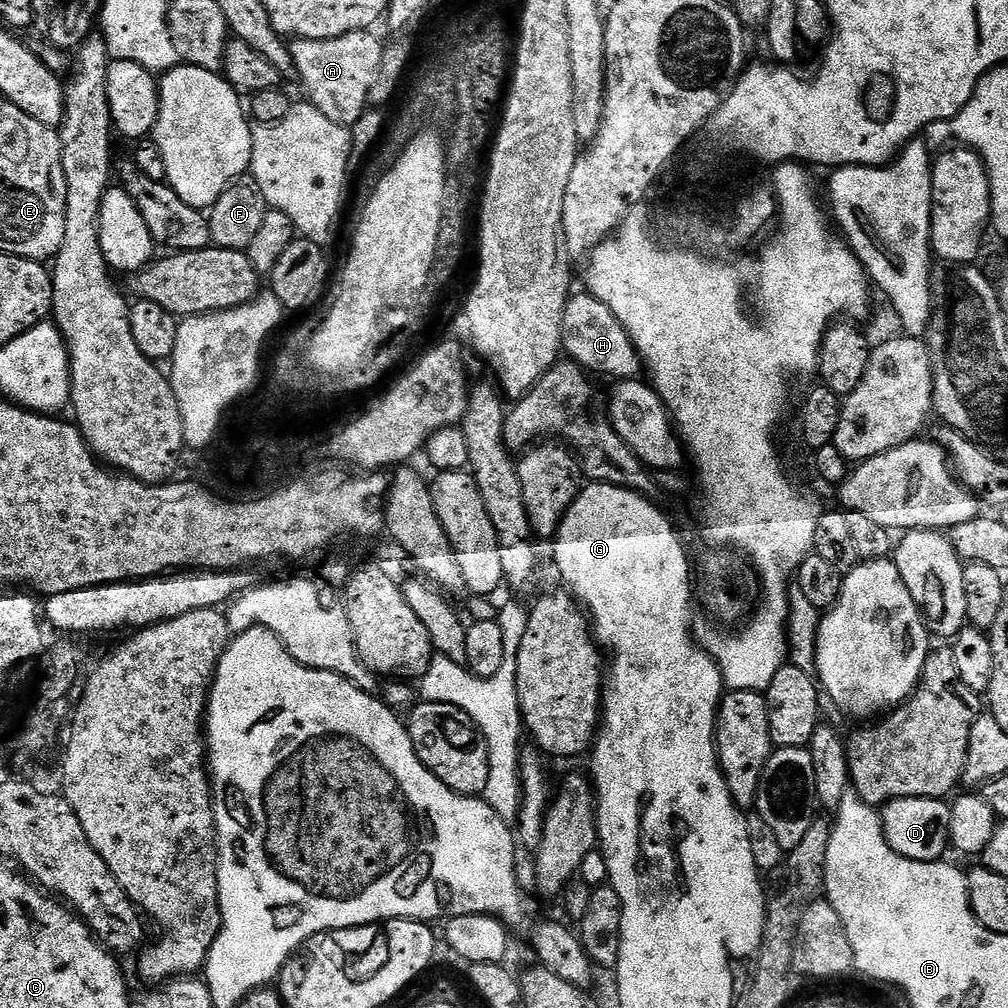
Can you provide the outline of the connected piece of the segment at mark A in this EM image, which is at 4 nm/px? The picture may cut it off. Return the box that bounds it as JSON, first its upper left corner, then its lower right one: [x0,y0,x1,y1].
[291,31,385,126]

